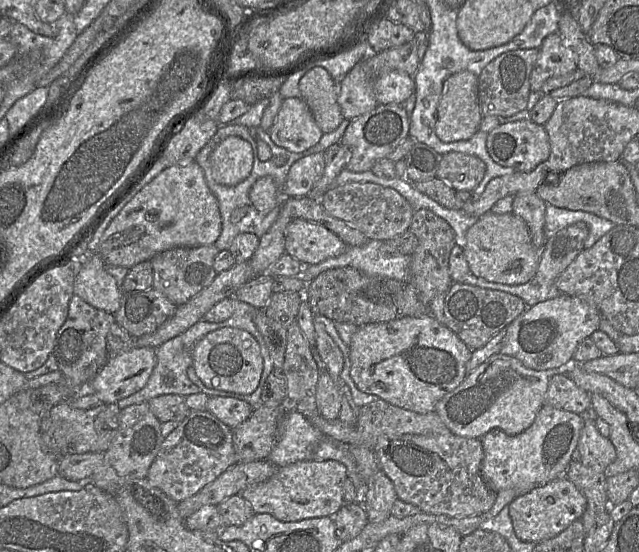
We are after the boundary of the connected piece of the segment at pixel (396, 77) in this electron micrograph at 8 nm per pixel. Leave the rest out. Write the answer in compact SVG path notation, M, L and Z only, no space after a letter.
M393 70L380 76L373 89L379 104L401 104L415 93L414 77L406 72Z

